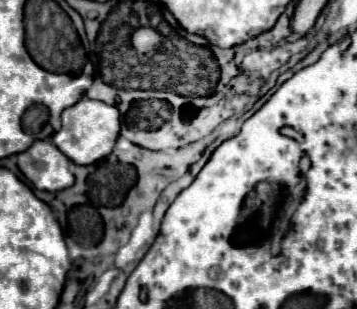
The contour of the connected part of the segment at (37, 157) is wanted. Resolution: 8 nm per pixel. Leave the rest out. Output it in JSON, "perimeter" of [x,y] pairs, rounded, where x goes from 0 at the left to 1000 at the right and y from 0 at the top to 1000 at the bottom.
{"perimeter":[[[137,450],[98,456],[76,489],[53,495],[48,534],[92,599],[95,628],[106,615],[160,625],[204,599],[193,515]]]}

